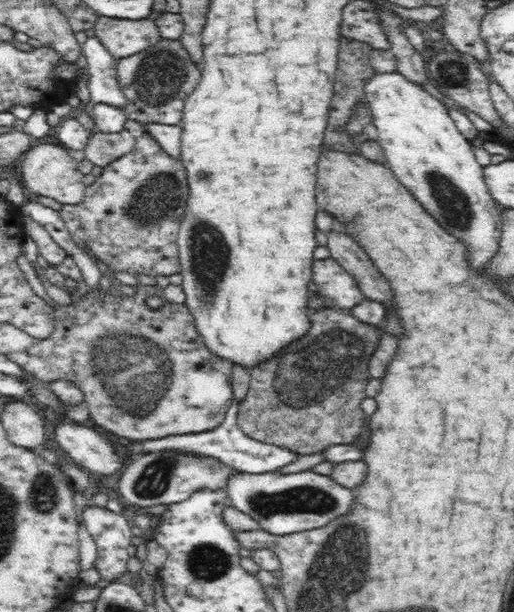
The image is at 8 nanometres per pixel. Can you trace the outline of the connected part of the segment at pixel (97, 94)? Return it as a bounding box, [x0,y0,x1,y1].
[81,37,126,110]

